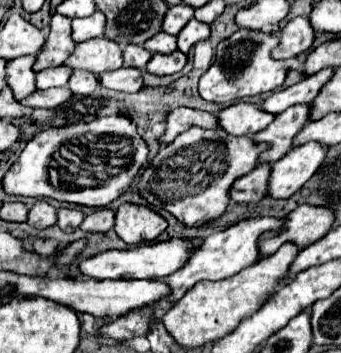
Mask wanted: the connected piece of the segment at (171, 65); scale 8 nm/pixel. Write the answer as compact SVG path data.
M173 51L169 55L153 55L149 59L149 63L145 65L145 69L151 73L151 75L173 75L173 73L179 73L187 63L187 55L183 55L181 51Z

